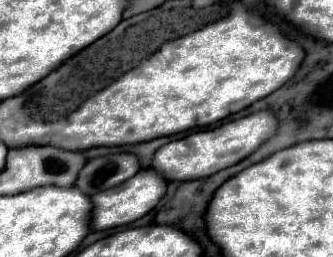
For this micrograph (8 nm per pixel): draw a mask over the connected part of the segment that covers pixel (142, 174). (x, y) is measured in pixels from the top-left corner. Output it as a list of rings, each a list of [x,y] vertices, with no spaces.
[[[144,168],[134,178],[122,182],[122,186],[114,186],[110,190],[94,194],[92,196],[92,200],[94,200],[94,226],[92,226],[92,230],[106,230],[106,228],[124,226],[124,224],[130,224],[130,222],[142,218],[144,214],[148,214],[160,202],[160,198],[166,194],[166,188],[168,188],[168,182],[162,182],[162,178],[158,178],[158,174],[152,174],[152,172],[154,170]]]

